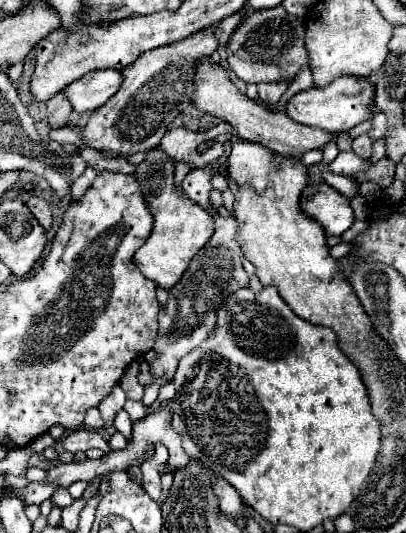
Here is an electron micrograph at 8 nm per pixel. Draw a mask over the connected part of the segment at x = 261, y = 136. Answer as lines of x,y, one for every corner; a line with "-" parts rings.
200,58
198,60
198,64
196,64
196,82
194,84
196,84
196,88
194,88
194,94
192,94
192,104
198,110
232,124
238,130
238,136
242,140
258,142
258,144
266,146
272,152
300,158
304,152
314,150
314,148
324,148
324,144
328,140
336,138
334,134
328,134
328,132
324,132
320,128
310,128
310,126
298,124
292,118
288,118
286,114
268,110
260,102
250,100
248,96
244,96
234,86
234,82
228,78
226,70
222,66
218,66
218,64
212,64
210,58

